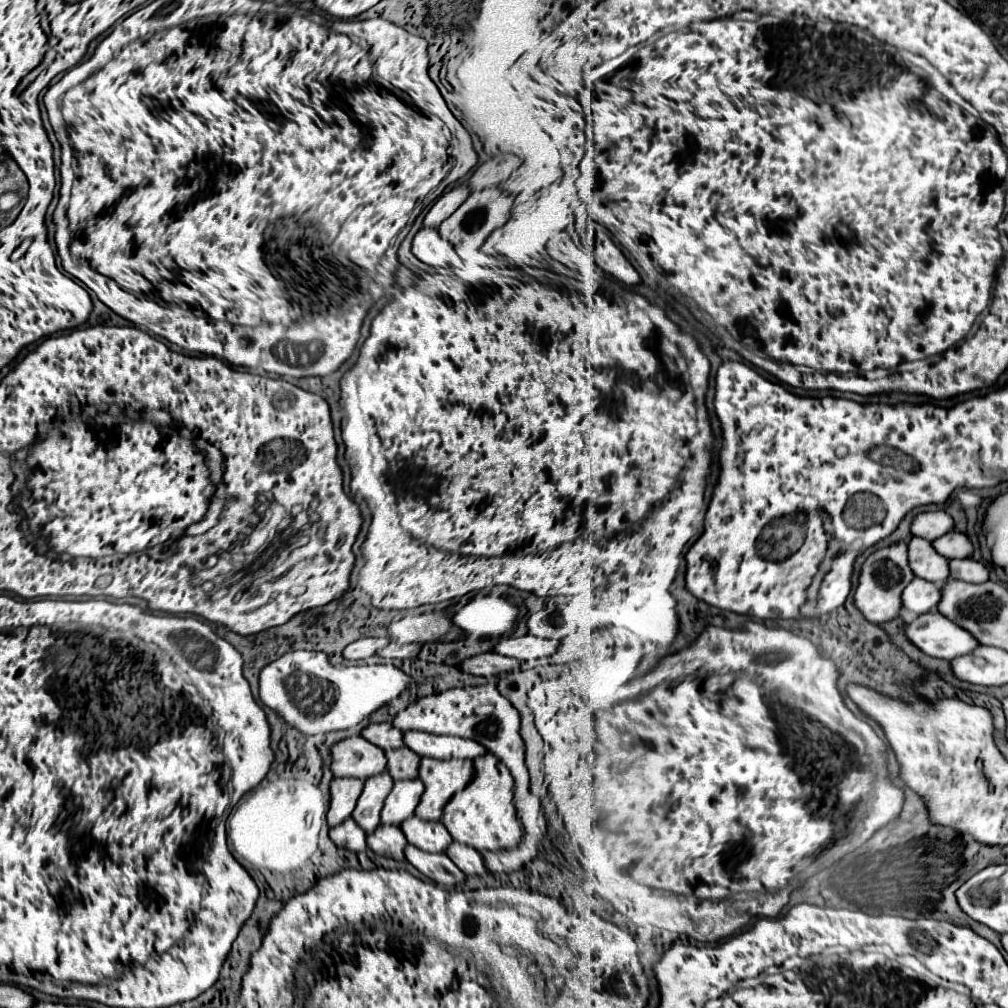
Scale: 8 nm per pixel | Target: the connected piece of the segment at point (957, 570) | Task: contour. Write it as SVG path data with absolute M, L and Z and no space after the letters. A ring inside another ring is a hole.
M967 558L967 560L949 560L949 574L955 580L973 582L973 584L981 584L981 582L989 580L987 568L981 562L975 562L971 558Z

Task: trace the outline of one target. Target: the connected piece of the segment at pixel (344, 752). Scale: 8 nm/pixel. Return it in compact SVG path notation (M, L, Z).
M361 736L337 742L337 746L333 746L331 750L331 758L333 776L351 776L365 780L387 770L387 758L383 750Z

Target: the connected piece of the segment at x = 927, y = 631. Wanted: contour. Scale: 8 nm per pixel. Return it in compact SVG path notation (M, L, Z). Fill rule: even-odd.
M937 610L921 614L911 624L907 624L905 636L927 656L943 660L969 654L979 646L979 642L967 630L955 626L943 614L937 614Z

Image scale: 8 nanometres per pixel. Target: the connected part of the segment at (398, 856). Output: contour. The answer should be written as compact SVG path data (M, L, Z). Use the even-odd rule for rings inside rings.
M377 826L377 830L373 830L373 834L367 836L367 846L379 854L379 856L387 856L393 860L405 860L405 846L407 846L407 838L403 834L403 830L399 826Z

